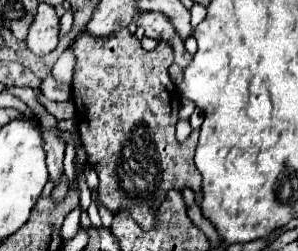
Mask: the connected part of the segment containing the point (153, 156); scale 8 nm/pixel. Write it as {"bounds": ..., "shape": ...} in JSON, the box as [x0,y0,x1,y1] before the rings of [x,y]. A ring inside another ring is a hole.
{"bounds":[69,28,201,230],"shape":[[[127,28],[107,38],[93,38],[83,32],[81,38],[69,48],[77,56],[73,72],[73,102],[77,108],[75,120],[81,144],[85,136],[83,148],[89,156],[87,162],[99,174],[99,200],[111,214],[127,208],[139,222],[139,226],[151,230],[157,218],[157,208],[163,202],[167,190],[183,190],[185,186],[189,186],[193,192],[201,192],[201,174],[193,162],[199,130],[193,130],[181,143],[175,138],[175,122],[181,96],[167,74],[167,68],[173,64],[173,50],[167,42],[159,42],[155,50],[147,52],[141,48],[139,38],[129,34]]]}

